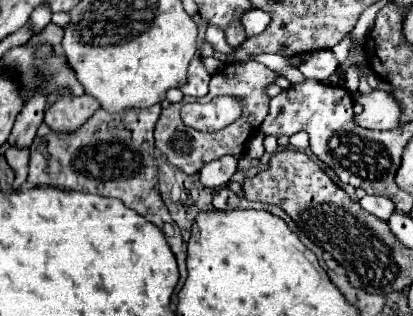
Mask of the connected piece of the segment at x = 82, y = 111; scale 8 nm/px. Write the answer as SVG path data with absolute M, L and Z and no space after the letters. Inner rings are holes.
M66 94L46 110L44 122L54 132L76 132L76 128L80 128L98 108L100 102L88 94L84 96Z

